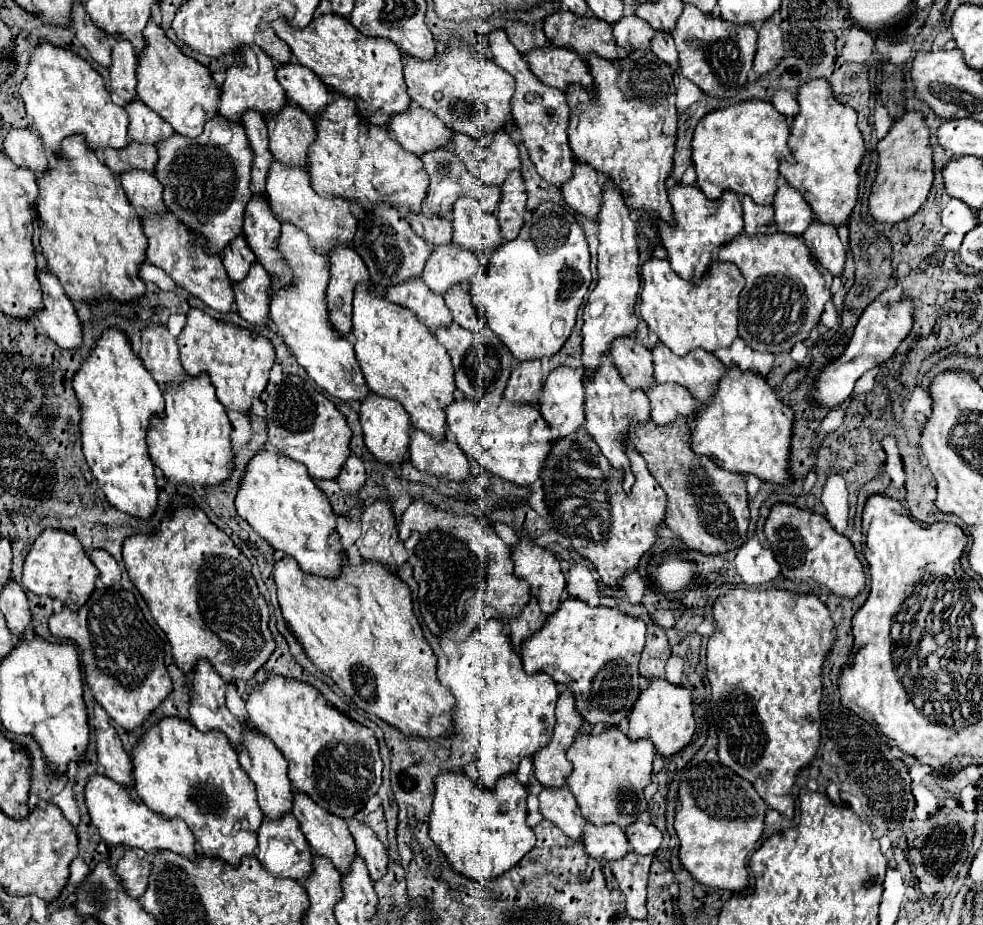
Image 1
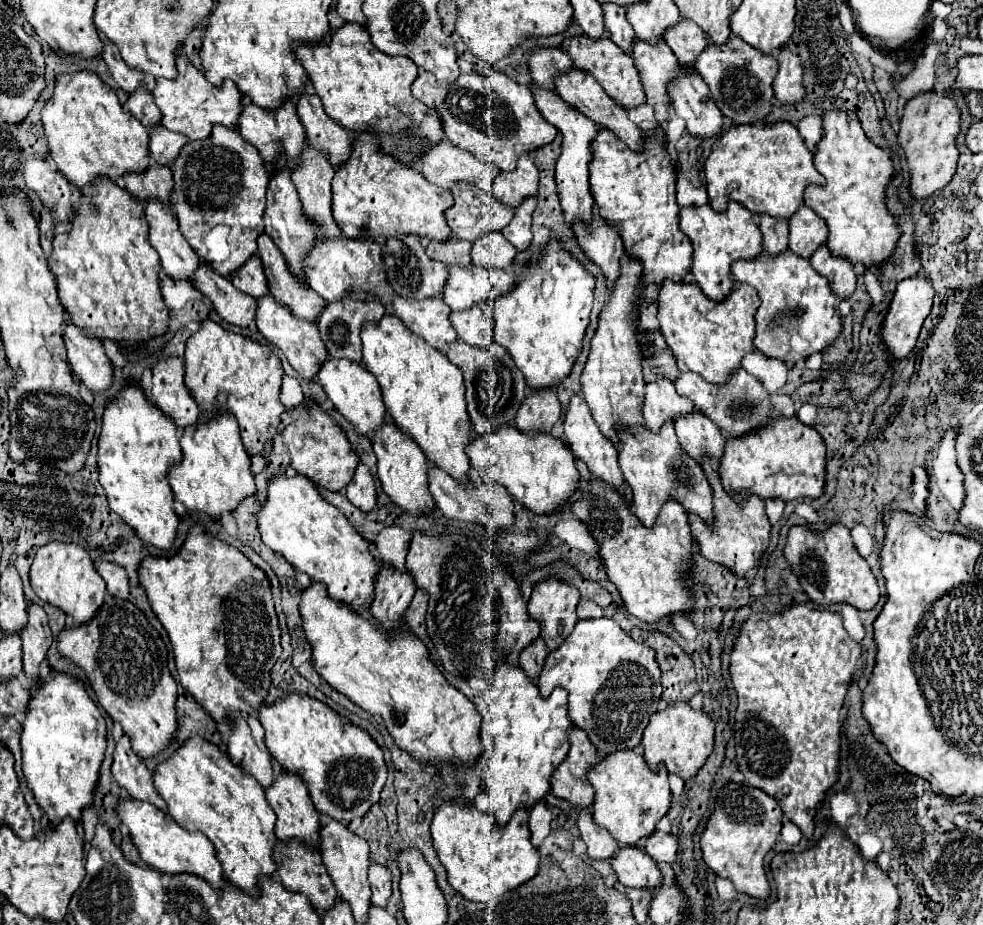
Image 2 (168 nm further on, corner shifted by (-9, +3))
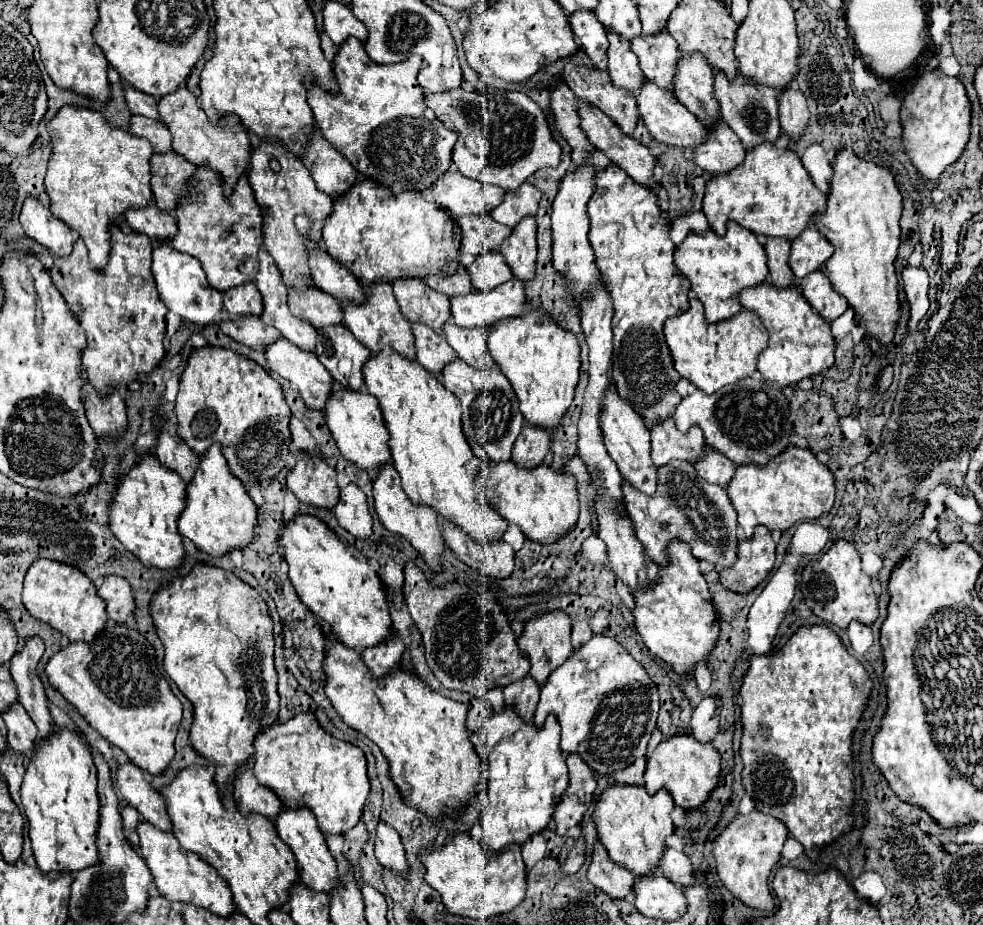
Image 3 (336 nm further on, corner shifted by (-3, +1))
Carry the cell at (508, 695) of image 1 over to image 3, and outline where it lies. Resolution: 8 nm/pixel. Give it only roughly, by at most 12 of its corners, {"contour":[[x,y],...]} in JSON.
{"contour":[[554,716],[484,726],[482,846],[522,846],[568,788]]}

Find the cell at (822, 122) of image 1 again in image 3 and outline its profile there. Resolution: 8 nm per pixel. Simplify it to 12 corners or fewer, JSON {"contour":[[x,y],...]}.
{"contour":[[840,150],[814,226],[824,274],[864,334],[900,320],[902,194],[890,170]]}

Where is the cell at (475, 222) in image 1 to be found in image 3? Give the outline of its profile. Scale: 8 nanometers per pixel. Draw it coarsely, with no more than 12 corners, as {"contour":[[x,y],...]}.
{"contour":[[486,252],[468,268],[474,288],[494,290],[512,278],[500,252]]}

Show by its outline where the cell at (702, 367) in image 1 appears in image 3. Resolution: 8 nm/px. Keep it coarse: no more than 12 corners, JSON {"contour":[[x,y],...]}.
{"contour":[[758,378],[680,402],[680,432],[736,466],[766,466],[794,434],[786,396]]}

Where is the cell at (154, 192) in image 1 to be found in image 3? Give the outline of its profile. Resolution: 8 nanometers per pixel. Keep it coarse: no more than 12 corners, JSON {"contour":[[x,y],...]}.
{"contour":[[170,242],[152,248],[160,300],[182,322],[222,310],[202,266]]}

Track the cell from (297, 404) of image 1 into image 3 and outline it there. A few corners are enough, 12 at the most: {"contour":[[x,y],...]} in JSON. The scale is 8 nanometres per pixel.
{"contour":[[300,456],[286,486],[300,502],[332,510],[336,470]]}

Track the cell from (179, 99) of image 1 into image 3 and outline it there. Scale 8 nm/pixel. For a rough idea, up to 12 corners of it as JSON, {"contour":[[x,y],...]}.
{"contour":[[184,88],[158,102],[172,150],[222,178],[250,172],[238,118],[210,124]]}

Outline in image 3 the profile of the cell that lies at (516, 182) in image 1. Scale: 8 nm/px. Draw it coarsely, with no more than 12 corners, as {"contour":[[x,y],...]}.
{"contour":[[526,218],[502,242],[514,278],[536,274],[536,220]]}

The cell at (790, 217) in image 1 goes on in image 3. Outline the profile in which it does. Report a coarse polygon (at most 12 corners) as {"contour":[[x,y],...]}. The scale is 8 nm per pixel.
{"contour":[[810,226],[792,242],[790,268],[802,280],[822,270],[832,244]]}

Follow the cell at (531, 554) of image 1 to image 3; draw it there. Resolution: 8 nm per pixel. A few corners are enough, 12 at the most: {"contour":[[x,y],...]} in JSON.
{"contour":[[548,612],[518,640],[538,686],[572,652],[570,620]]}

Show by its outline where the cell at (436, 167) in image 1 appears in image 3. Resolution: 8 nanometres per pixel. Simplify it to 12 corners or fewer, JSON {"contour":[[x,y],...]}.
{"contour":[[466,216],[462,252],[496,250],[512,230],[492,216]]}

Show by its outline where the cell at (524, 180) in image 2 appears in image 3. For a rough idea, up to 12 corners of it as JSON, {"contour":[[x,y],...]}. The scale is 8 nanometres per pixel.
{"contour":[[526,182],[494,208],[492,218],[514,228],[536,216],[540,190]]}

